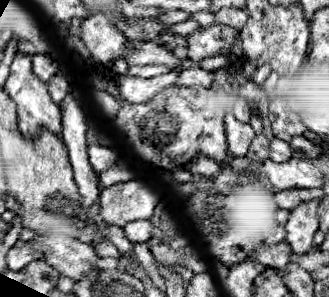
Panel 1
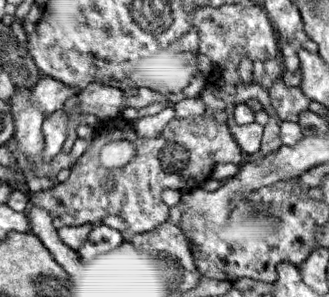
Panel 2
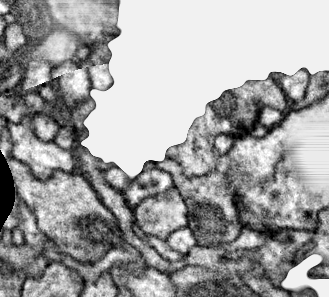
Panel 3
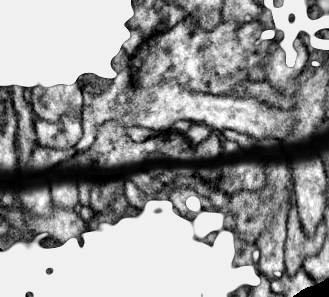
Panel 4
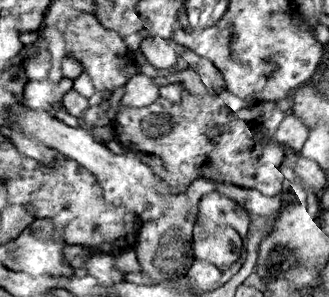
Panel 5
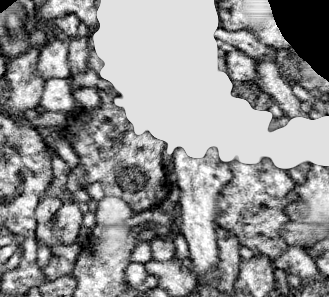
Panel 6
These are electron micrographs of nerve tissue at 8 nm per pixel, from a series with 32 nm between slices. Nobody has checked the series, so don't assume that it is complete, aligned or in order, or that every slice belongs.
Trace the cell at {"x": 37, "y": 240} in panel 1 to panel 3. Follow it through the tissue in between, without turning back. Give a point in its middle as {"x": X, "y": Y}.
{"x": 154, "y": 288}

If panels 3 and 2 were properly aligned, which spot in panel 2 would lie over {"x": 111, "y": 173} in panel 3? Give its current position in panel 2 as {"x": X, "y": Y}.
{"x": 63, "y": 232}

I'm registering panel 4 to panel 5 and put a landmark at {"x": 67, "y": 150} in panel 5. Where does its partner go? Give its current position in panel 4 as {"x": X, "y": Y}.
{"x": 224, "y": 102}

